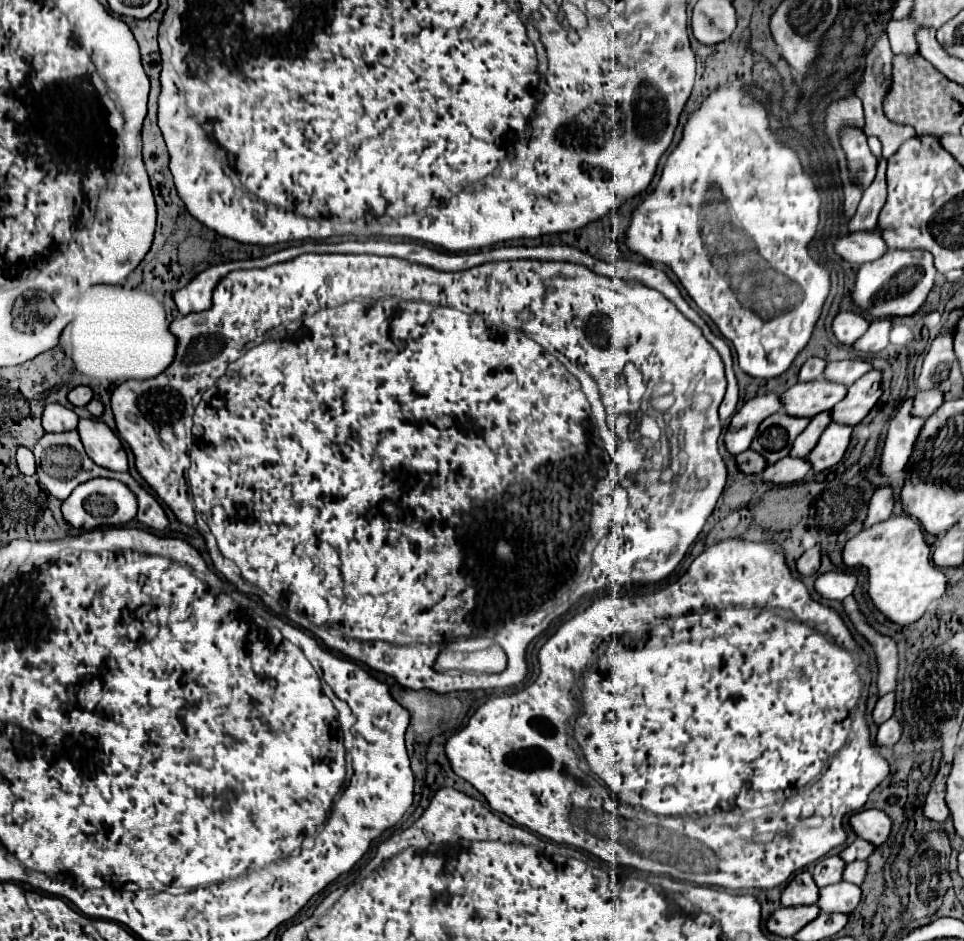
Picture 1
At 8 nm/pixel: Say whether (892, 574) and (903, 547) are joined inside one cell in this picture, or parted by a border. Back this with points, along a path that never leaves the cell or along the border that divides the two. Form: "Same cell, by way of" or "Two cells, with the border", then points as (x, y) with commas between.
Same cell, by way of (895, 560)

